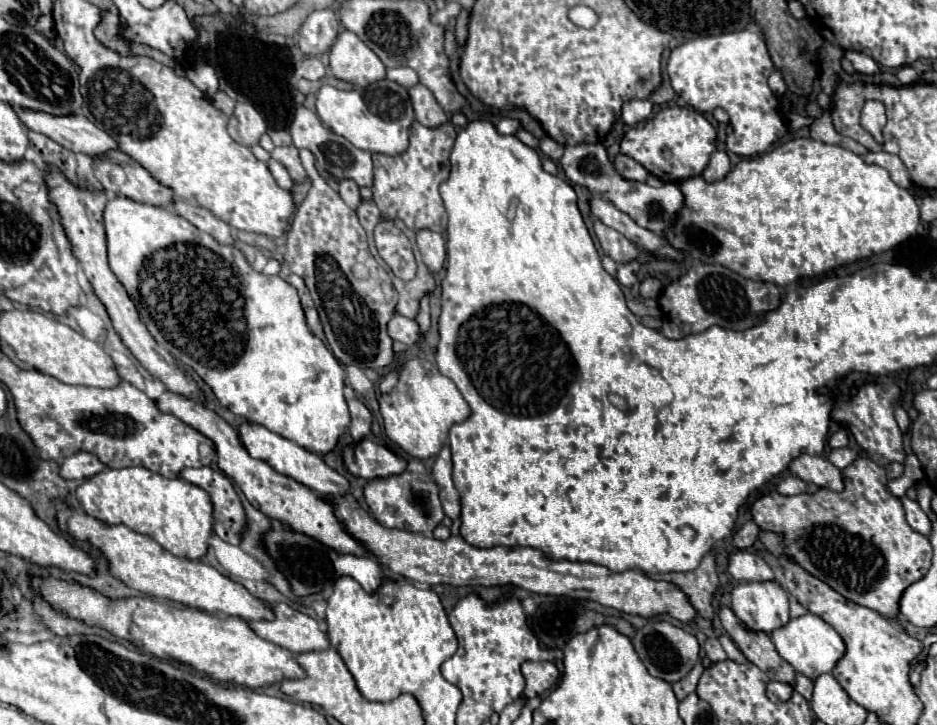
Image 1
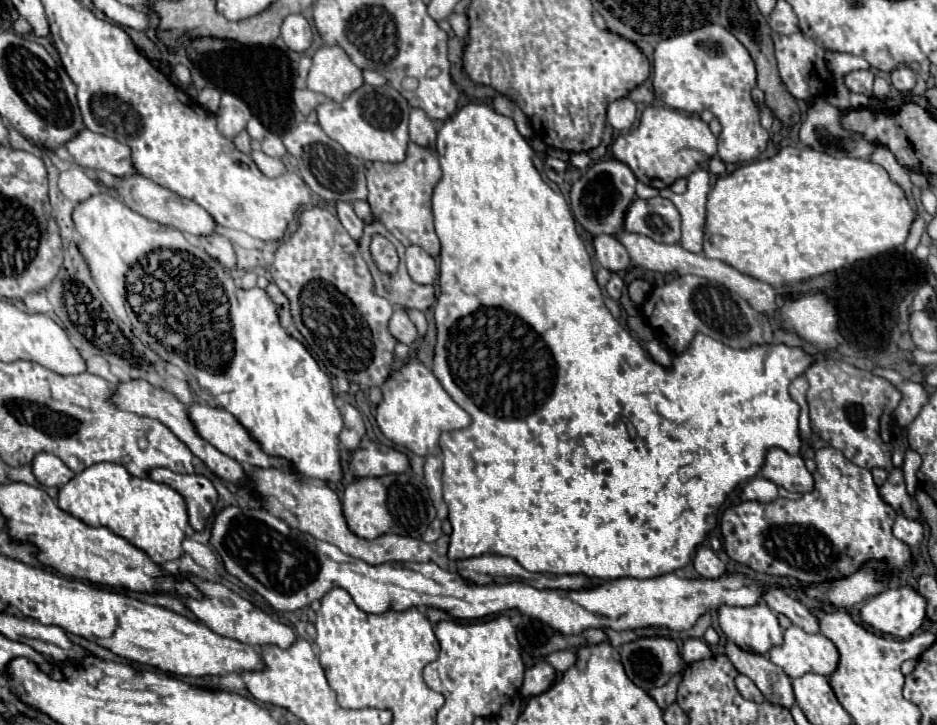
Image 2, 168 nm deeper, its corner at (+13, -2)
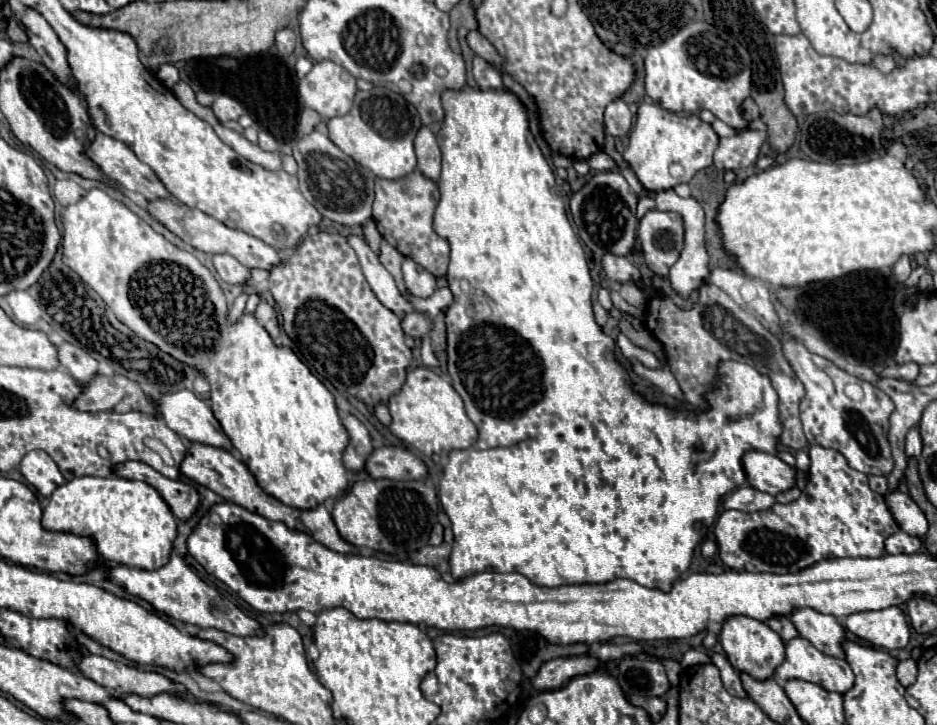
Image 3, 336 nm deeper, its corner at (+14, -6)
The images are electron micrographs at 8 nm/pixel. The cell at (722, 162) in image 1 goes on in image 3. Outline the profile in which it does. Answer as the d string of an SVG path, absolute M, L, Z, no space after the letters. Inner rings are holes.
M673 189L669 191L661 191L657 193L655 197L655 203L657 203L657 209L659 211L675 211L683 217L685 221L685 249L679 257L679 261L671 267L669 271L669 281L671 281L671 287L677 295L681 295L683 299L687 299L697 287L701 287L701 283L705 283L709 279L709 255L707 255L707 249L705 249L705 213L701 209L701 205L689 197L689 199L683 199L679 197Z

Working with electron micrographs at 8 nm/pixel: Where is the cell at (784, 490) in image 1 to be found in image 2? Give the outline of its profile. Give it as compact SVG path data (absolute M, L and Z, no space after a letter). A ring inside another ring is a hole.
M754 477L742 491L742 499L748 501L762 501L762 503L770 503L774 499L778 499L778 487L764 477Z

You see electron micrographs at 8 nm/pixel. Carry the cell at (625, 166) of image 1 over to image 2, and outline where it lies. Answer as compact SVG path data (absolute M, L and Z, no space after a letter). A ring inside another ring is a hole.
M618 159L598 161L592 167L588 167L588 171L572 185L572 191L570 191L572 211L576 219L582 223L582 227L592 235L600 235L600 233L614 235L616 231L622 229L624 213L630 201L636 199L634 187L636 187L636 177L628 165L624 165Z

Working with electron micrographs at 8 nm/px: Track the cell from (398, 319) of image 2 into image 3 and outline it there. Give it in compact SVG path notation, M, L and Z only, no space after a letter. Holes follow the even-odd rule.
M413 311L413 313L409 313L409 315L403 319L401 327L403 327L403 331L405 331L407 335L411 335L411 337L425 337L425 335L431 331L433 323L431 323L431 319L425 317L423 313Z

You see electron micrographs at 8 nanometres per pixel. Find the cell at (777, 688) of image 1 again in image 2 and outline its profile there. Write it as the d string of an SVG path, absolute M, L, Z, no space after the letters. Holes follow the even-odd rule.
M738 675L738 677L736 677L736 687L738 687L740 695L742 695L744 699L748 699L748 701L754 701L754 703L764 703L764 701L766 701L764 695L760 693L760 689L754 685L754 681L748 679L746 675Z

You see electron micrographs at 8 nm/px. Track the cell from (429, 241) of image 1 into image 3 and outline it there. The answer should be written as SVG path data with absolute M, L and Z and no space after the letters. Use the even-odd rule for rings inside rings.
M411 259L403 261L403 277L405 277L405 285L407 285L409 293L415 295L415 297L425 299L425 297L433 295L433 291L437 289L435 277L429 271L425 271L423 267L419 267Z

